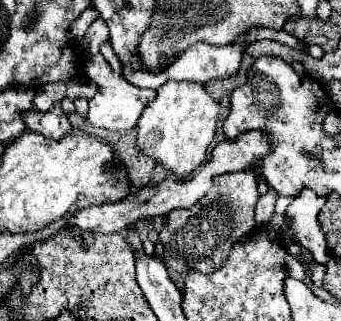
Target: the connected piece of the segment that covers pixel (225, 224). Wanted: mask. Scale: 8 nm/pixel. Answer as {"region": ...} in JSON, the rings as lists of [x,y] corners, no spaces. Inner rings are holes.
{"region":[[[252,168],[216,176],[210,192],[194,208],[174,210],[168,214],[168,224],[160,232],[164,244],[162,262],[166,268],[178,274],[188,274],[190,270],[204,274],[214,272],[214,268],[226,260],[232,246],[256,226],[254,208],[258,196],[258,182]]]}

